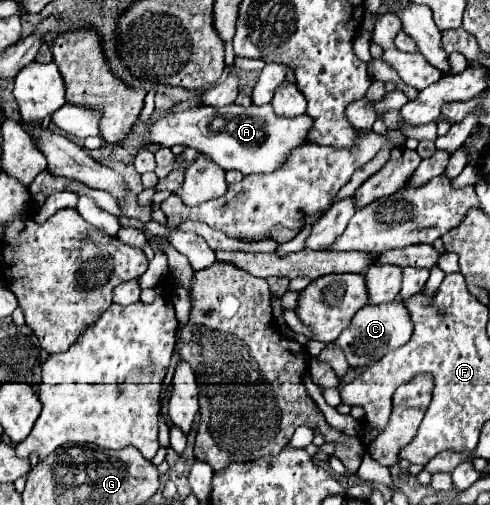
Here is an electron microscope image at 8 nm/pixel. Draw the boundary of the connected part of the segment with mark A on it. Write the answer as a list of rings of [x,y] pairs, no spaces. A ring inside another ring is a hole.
[[[224,106],[220,110],[216,108],[188,108],[182,112],[170,112],[156,122],[148,124],[146,144],[158,144],[160,148],[170,148],[174,144],[190,146],[202,154],[206,154],[210,160],[214,160],[224,170],[238,170],[242,174],[254,174],[254,172],[272,172],[280,166],[284,160],[284,154],[288,150],[294,150],[296,146],[304,144],[304,134],[308,134],[308,126],[312,126],[312,120],[302,114],[296,118],[284,118],[276,116],[272,106]],[[214,116],[222,116],[226,120],[226,128],[220,132],[210,130],[210,122]]]

